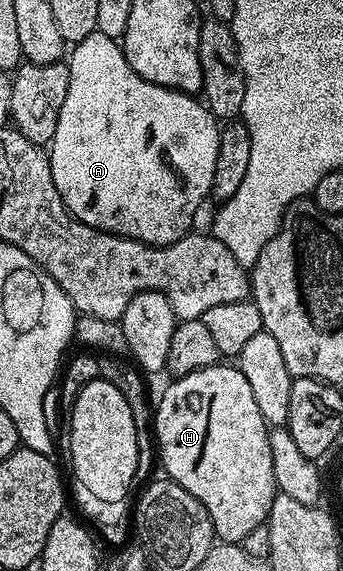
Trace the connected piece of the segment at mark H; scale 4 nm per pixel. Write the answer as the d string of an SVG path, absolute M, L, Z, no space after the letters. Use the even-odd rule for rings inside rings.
M218 362L211 368L204 368L186 376L179 376L172 381L173 385L162 394L161 401L158 404L156 401L155 404L155 444L159 449L160 467L161 464L165 467L164 475L179 486L183 486L183 490L187 490L187 494L194 496L205 507L213 523L214 537L227 544L240 544L243 538L247 538L247 534L251 534L251 530L255 530L255 526L268 521L271 502L279 494L279 489L275 482L275 466L271 466L270 425L265 423L263 414L259 414L259 406L251 395L251 386L248 384L247 378L243 378L241 369L236 366L228 368L225 364L228 363Z

